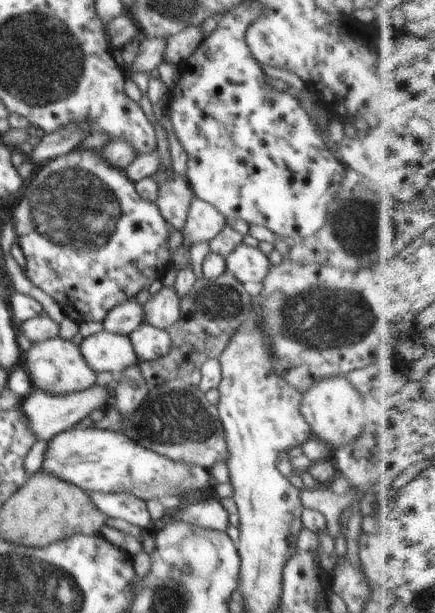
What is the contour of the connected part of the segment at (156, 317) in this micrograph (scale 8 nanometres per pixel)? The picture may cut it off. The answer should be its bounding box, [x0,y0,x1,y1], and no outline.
[142,285,181,328]

